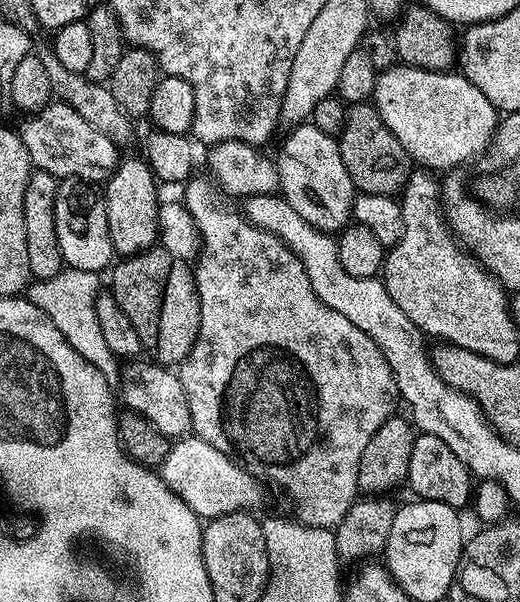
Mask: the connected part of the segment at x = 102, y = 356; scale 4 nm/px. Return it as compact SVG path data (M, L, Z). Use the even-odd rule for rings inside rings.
M63 267L50 279L34 280L27 285L24 293L28 299L42 313L49 317L65 340L82 358L91 362L109 381L115 381L120 372L117 357L108 347L108 342L101 333L100 322L96 319L94 298L99 291L99 275L92 271L76 270Z

